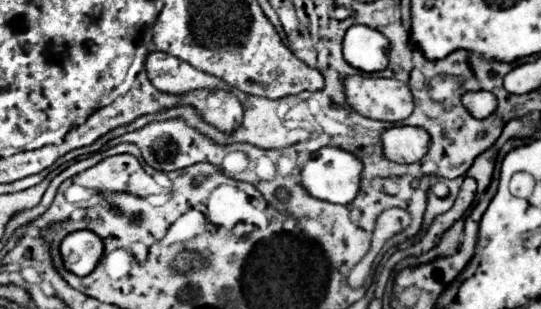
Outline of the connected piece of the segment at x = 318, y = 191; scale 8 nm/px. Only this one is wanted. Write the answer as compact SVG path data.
M332 146L314 152L300 170L302 186L306 188L306 192L318 200L326 200L332 204L350 204L356 198L360 190L360 174L362 174L362 162L354 154Z

